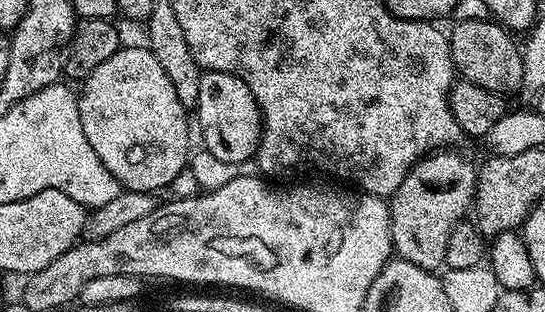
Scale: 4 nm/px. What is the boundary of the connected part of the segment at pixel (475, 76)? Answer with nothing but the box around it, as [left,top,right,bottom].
[447,18,524,97]

